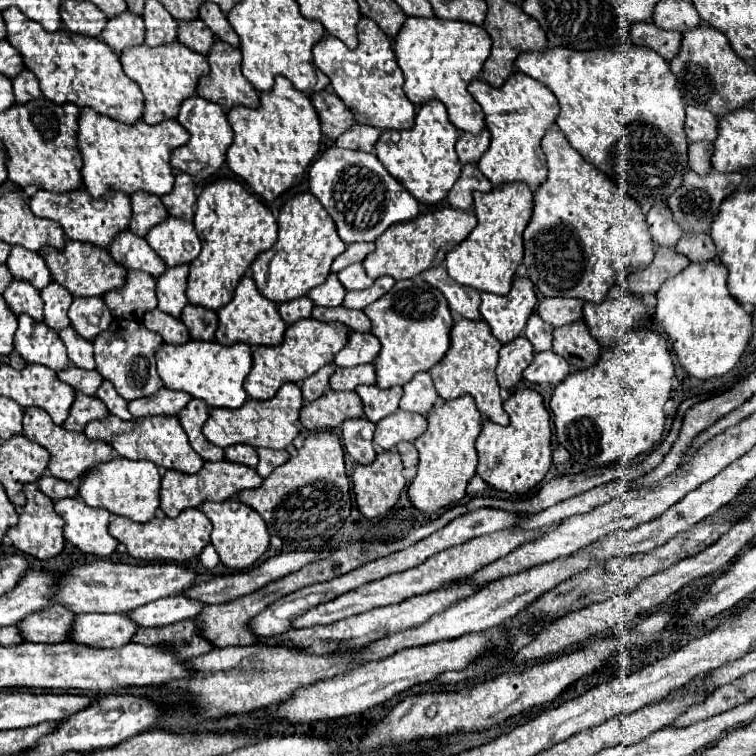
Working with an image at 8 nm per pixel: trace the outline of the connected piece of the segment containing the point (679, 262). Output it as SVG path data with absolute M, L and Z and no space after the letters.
M659 247L655 251L655 259L653 263L639 273L629 275L629 293L637 295L639 299L647 293L657 293L661 283L669 279L669 275L677 275L679 271L683 271L691 261L685 259L683 255L679 255L675 249L667 249L667 247Z

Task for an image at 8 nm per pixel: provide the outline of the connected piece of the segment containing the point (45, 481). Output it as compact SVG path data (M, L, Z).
M45 475L43 479L39 479L37 485L53 501L59 501L59 499L65 499L65 497L77 497L77 483L61 481L61 479L51 477L51 475Z

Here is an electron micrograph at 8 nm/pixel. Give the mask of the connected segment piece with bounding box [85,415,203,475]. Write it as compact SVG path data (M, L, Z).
M113 415L101 419L101 421L93 421L85 427L85 435L91 441L105 441L109 443L119 457L131 459L131 461L139 461L139 459L147 459L151 463L155 463L157 467L165 467L165 469L175 469L187 475L195 475L201 467L203 461L199 459L197 453L193 453L193 449L189 447L189 441L185 439L185 431L181 431L181 423L177 417L153 417L153 419L133 419L133 421L123 421L117 419Z

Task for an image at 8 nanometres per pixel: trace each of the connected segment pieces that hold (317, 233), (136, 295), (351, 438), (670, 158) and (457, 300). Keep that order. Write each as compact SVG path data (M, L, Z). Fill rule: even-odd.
M297 193L293 199L289 199L279 213L277 225L279 241L273 249L255 259L251 271L253 281L263 297L273 303L285 303L305 297L313 287L325 283L331 273L331 263L347 249L347 245L337 237L333 219L329 219L329 213L311 193Z
M127 271L125 287L105 293L103 301L113 317L137 319L141 323L143 315L157 307L155 279L143 271Z
M365 417L347 419L341 425L345 451L361 465L373 463L373 457L375 457L373 431L375 431L375 425L369 419L365 419Z
M621 45L587 53L555 47L547 49L545 53L521 53L515 65L521 73L537 79L557 97L561 105L557 127L565 133L571 147L579 151L581 157L595 165L601 173L605 173L623 195L629 195L641 207L649 209L657 201L667 203L669 195L673 195L673 191L681 187L683 175L689 169L689 141L683 129L685 103L667 61L655 51L637 45Z
M443 265L425 271L423 277L425 277L427 283L437 287L445 295L445 299L449 301L449 309L455 315L461 315L461 317L471 319L471 321L479 321L481 319L481 313L479 313L481 293L477 289L471 289L471 287L465 287L465 285L459 285L457 281L453 281L447 275Z

